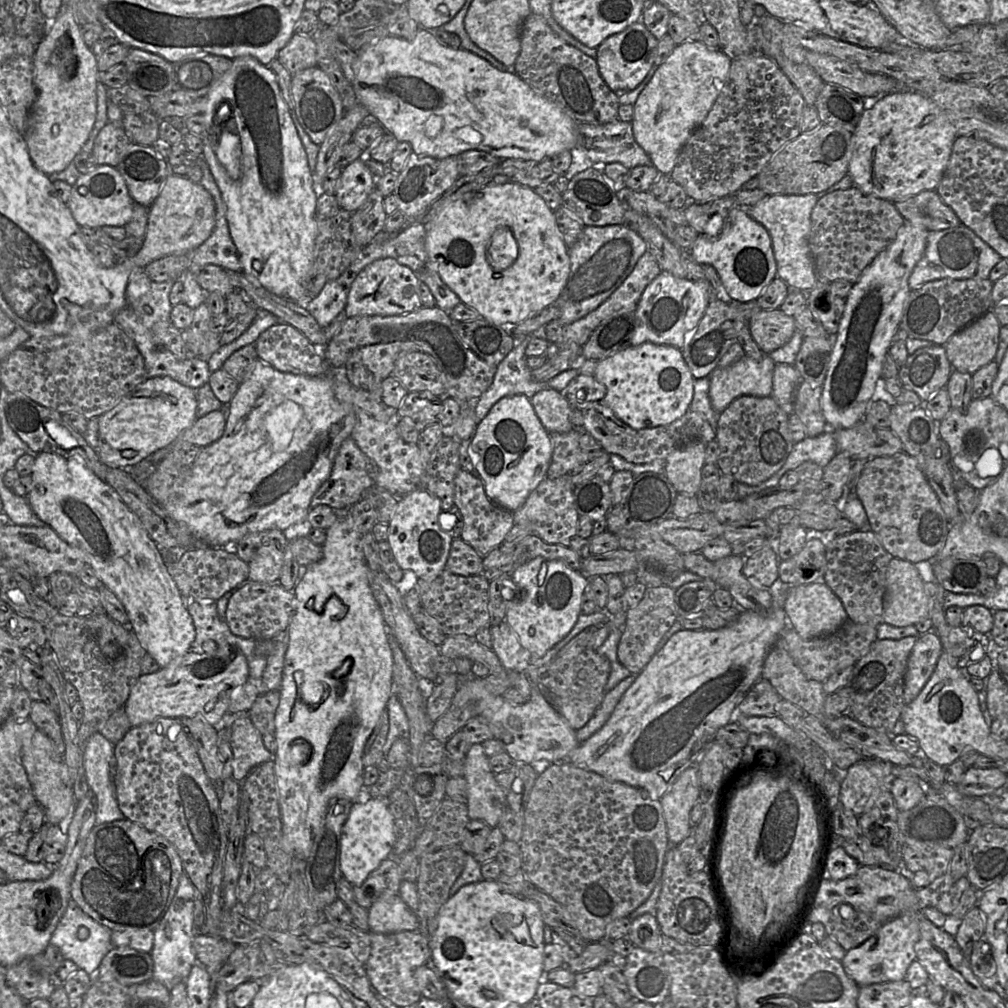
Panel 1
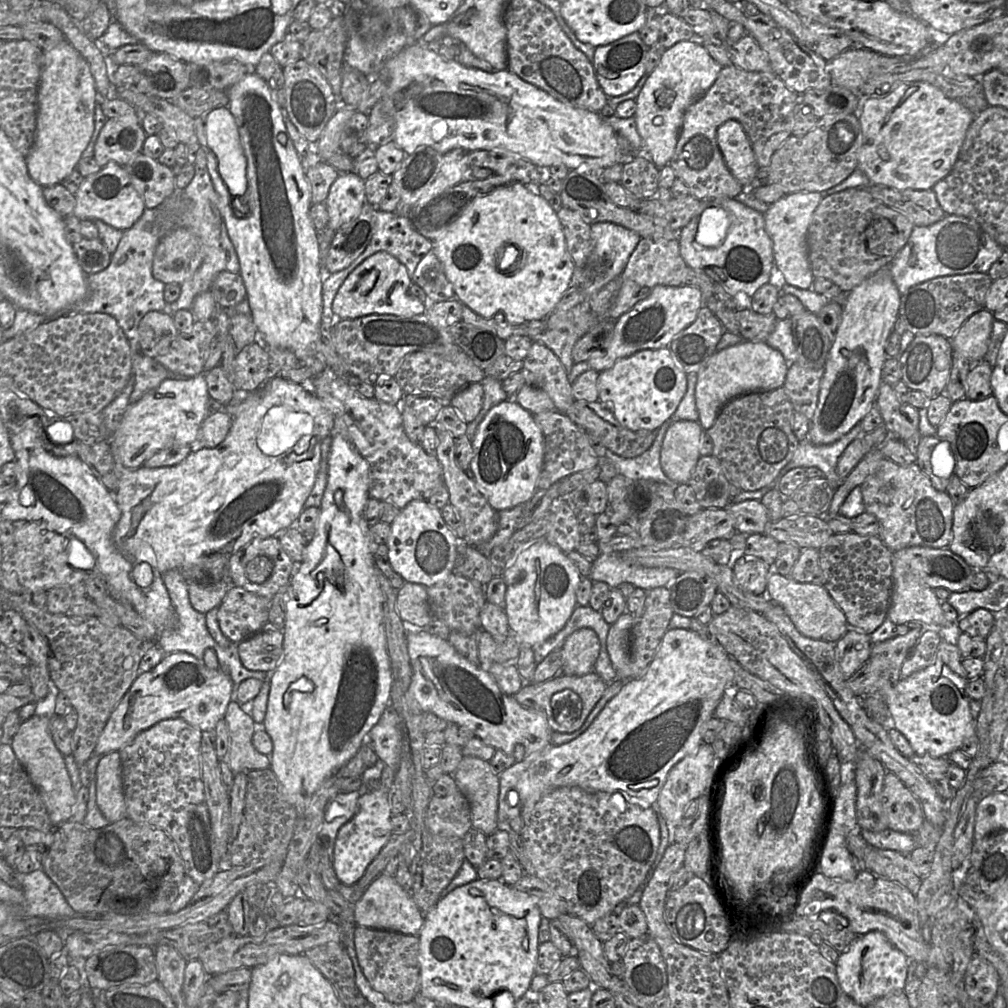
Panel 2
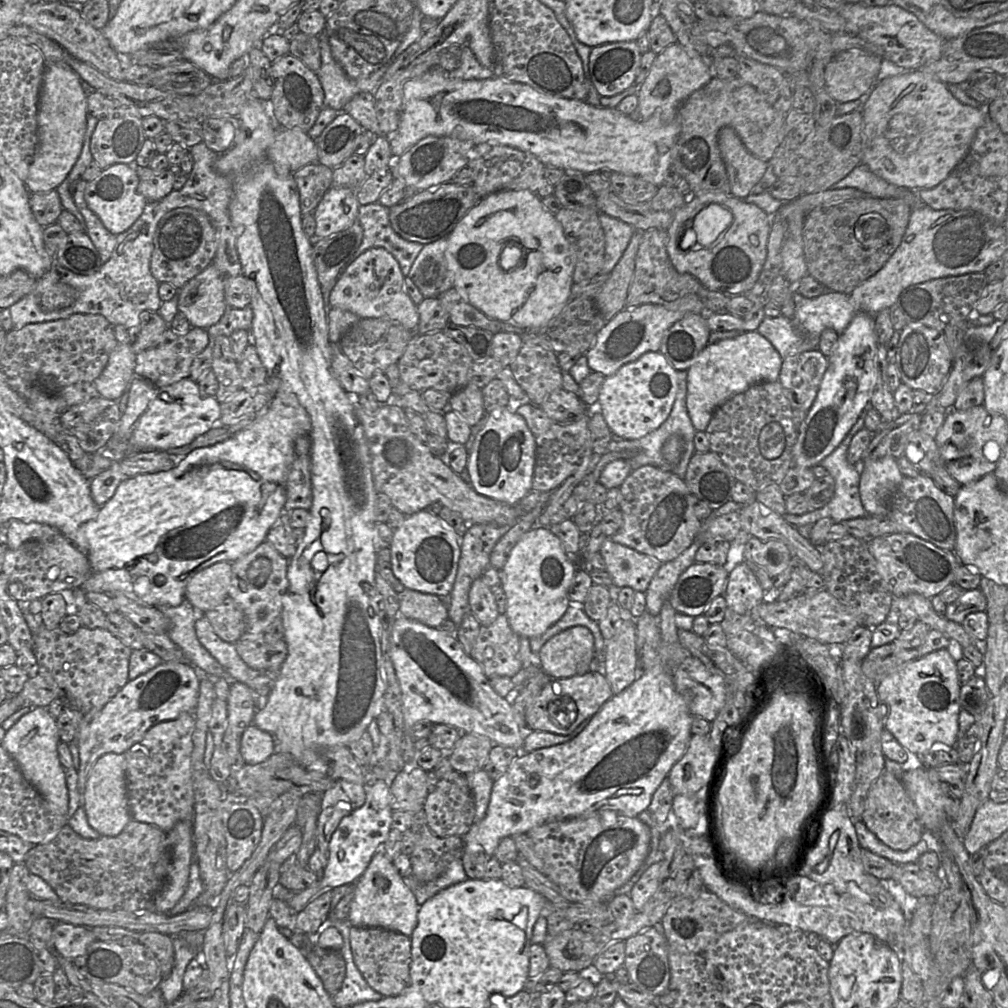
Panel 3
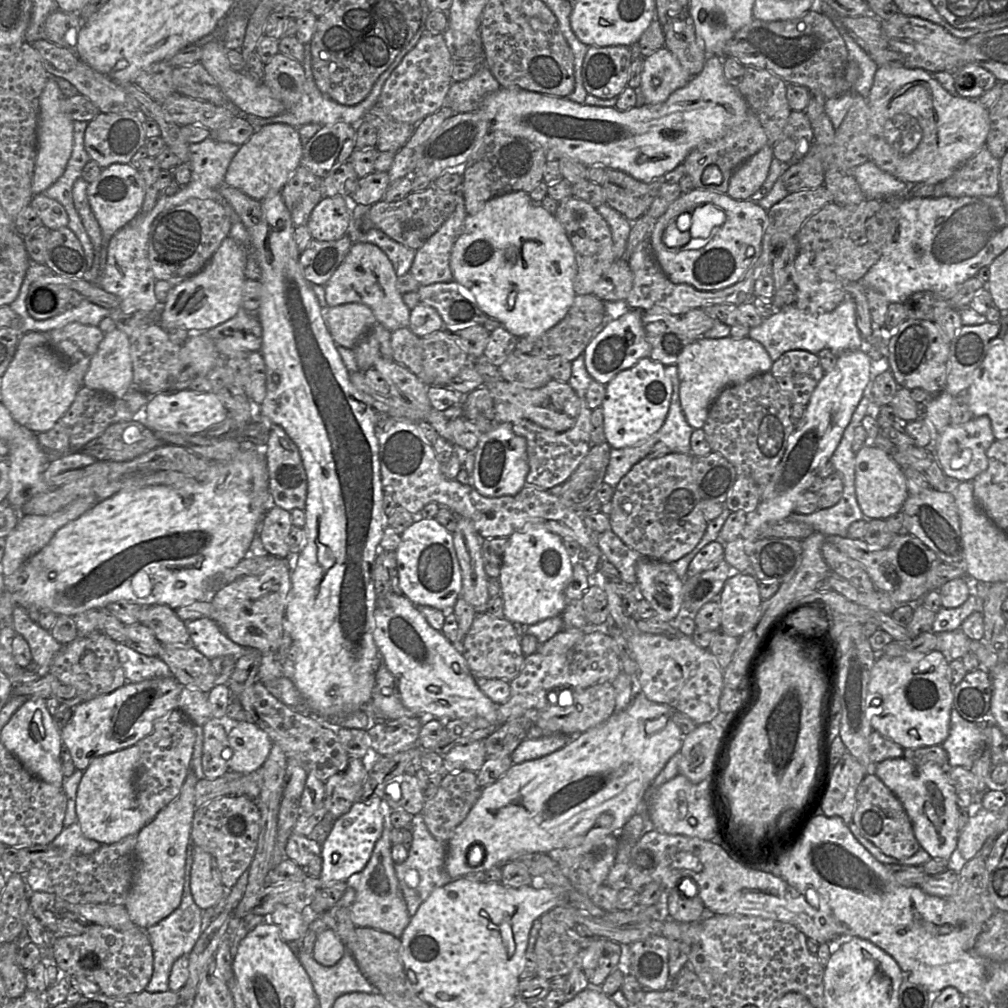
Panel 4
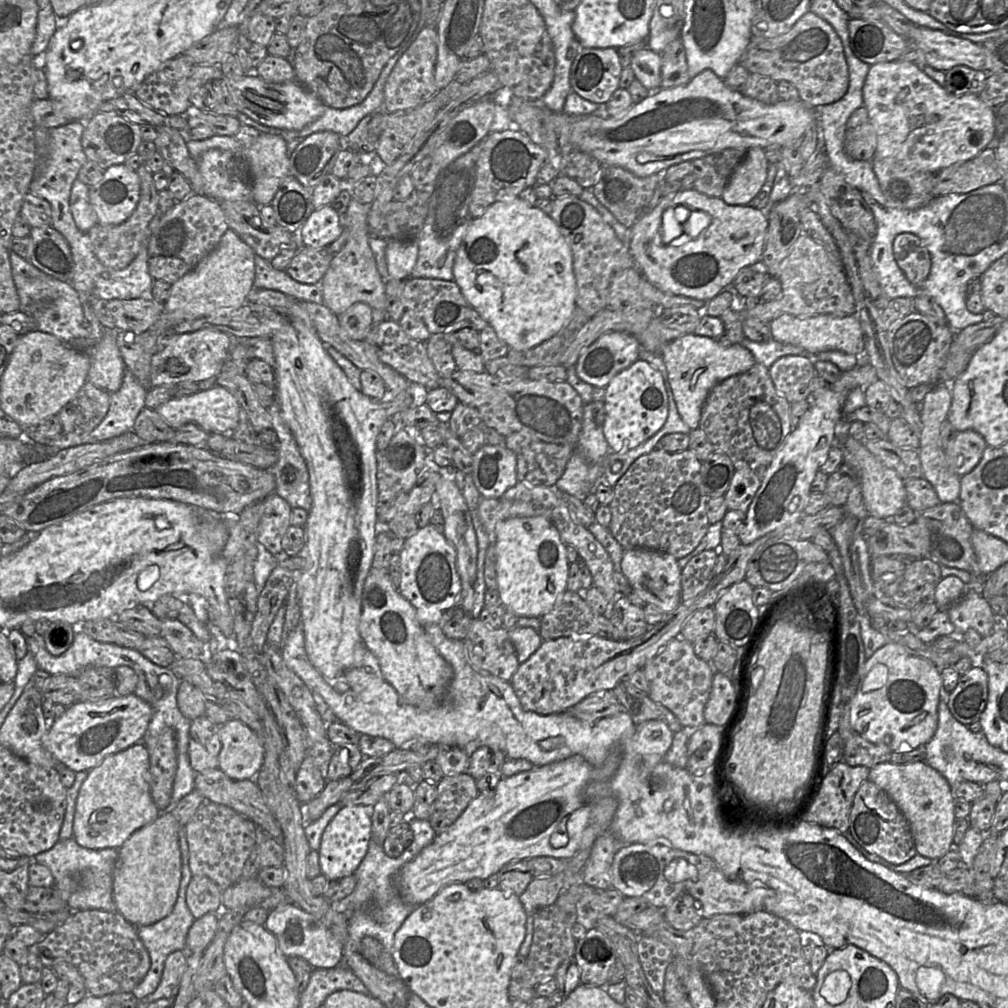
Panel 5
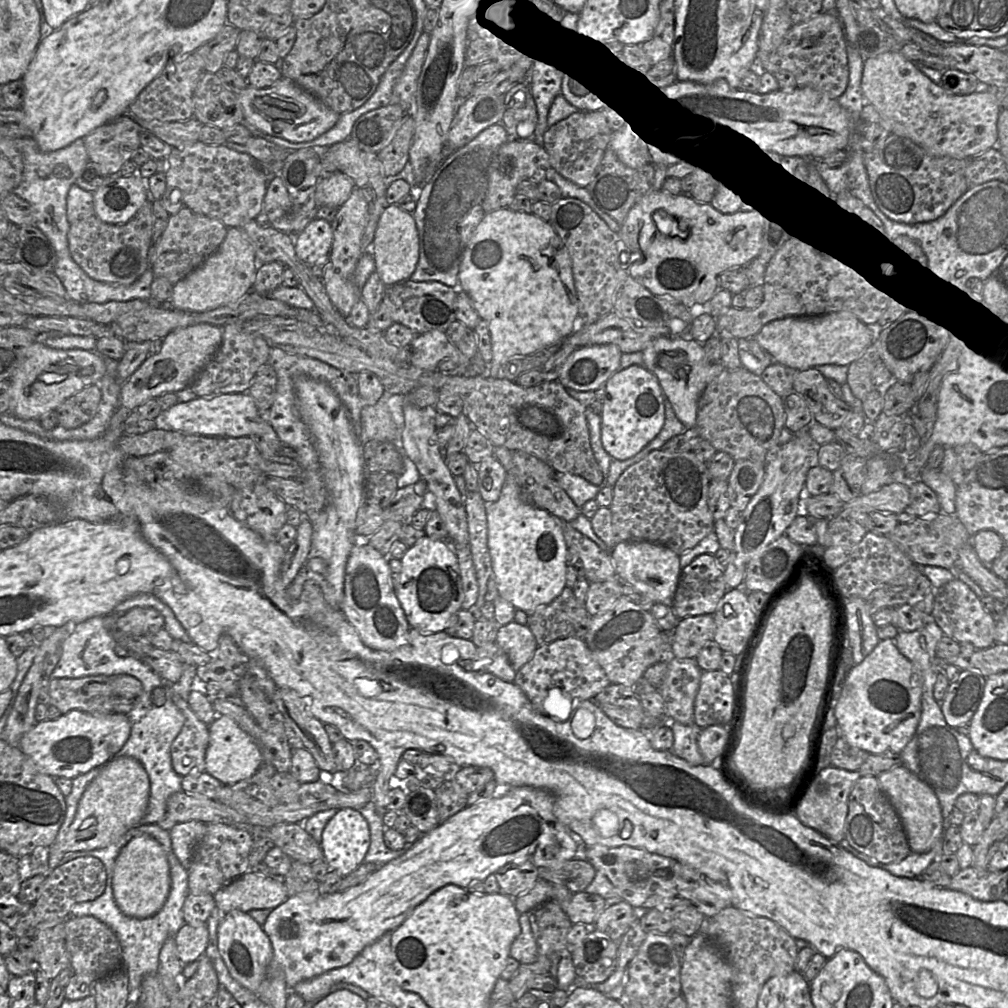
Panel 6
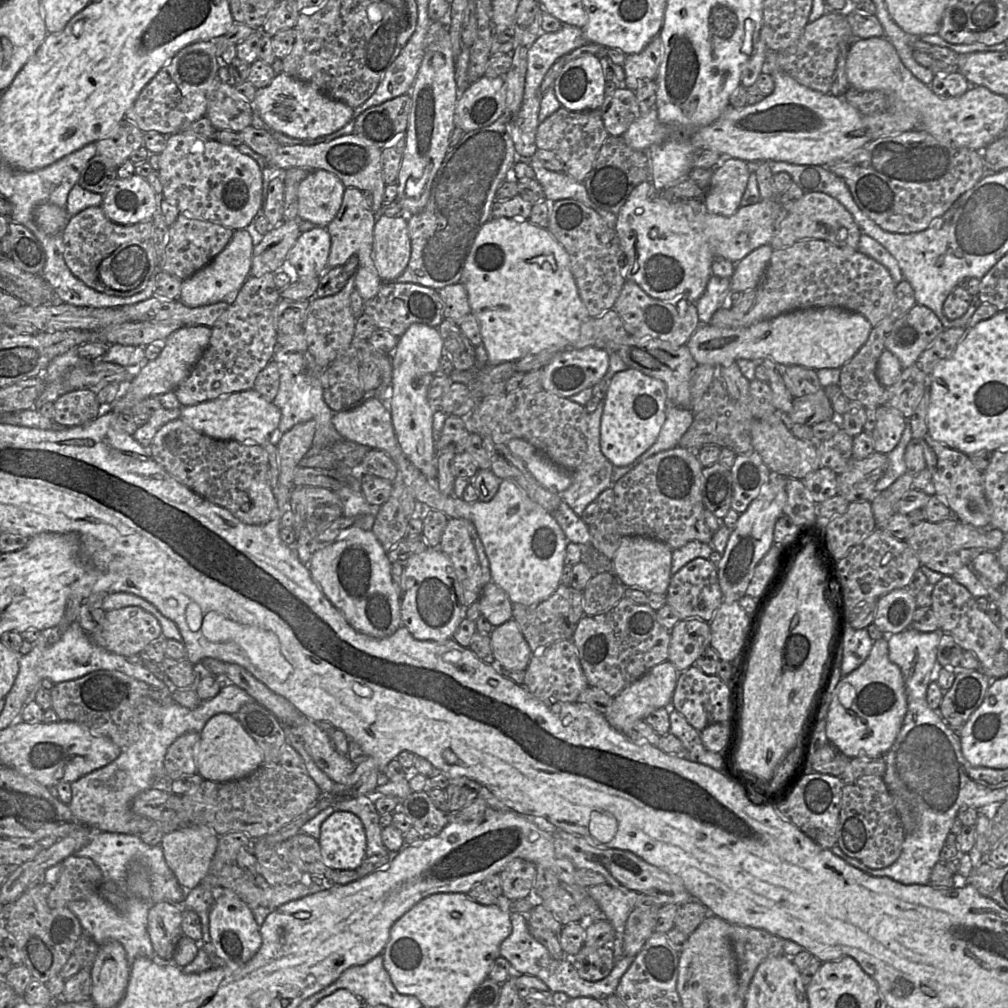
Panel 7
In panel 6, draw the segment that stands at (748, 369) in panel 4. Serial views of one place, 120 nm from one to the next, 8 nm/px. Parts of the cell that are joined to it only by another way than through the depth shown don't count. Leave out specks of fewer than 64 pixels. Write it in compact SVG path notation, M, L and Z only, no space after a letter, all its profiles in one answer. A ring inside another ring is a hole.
M659 338L642 351L644 366L656 375L677 418L688 428L696 426L698 402L707 385L725 370L721 362L710 363L703 344L694 339Z

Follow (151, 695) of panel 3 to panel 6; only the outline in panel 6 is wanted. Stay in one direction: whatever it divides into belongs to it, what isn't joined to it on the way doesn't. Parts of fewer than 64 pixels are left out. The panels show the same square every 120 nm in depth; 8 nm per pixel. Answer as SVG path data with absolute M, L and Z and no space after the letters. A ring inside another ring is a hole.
M74 709L56 720L38 722L20 739L18 746L41 772L51 777L73 779L112 759L122 749L130 732L131 723L127 714L91 715Z

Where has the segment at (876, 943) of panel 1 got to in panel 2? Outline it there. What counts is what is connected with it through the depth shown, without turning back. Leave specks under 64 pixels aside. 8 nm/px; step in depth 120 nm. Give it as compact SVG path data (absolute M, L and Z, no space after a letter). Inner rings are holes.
M870 931L858 936L839 954L835 962L836 975L842 990L857 1004L868 1007L876 999L904 989L909 962L909 958L882 932Z

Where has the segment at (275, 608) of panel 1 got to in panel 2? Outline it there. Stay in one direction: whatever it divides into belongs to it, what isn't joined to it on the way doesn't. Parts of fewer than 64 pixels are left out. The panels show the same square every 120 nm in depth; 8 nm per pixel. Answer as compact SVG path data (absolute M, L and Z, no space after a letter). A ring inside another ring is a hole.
M230 586L217 611L220 630L234 644L263 631L268 628L271 602L241 587Z

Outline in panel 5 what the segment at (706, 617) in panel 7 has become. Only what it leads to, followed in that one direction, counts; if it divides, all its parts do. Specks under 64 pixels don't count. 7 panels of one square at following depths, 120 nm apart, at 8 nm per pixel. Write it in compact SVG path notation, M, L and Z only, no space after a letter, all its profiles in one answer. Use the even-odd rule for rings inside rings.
M705 550L693 557L681 570L681 601L693 599L706 589L718 551Z

